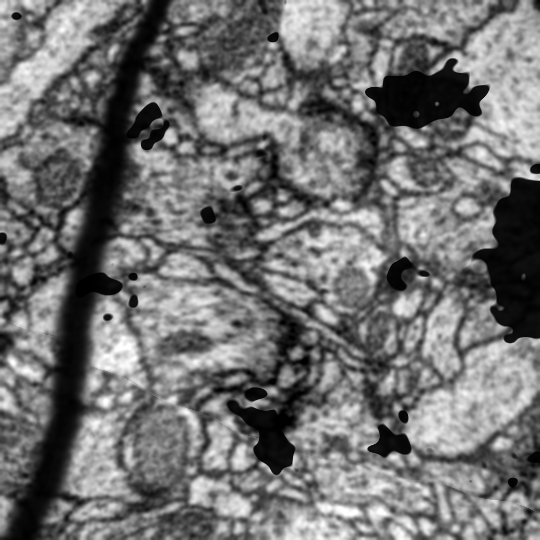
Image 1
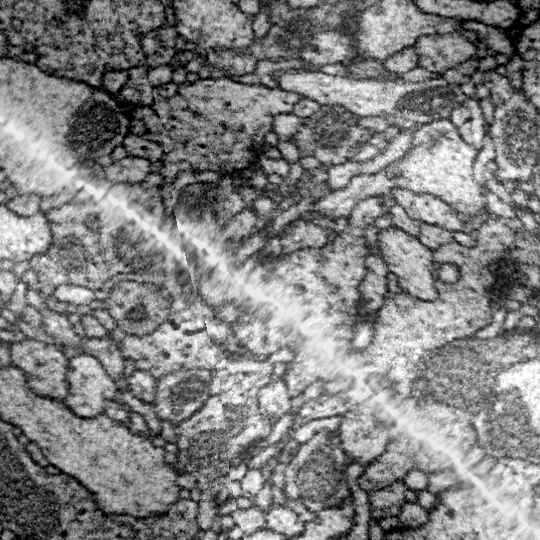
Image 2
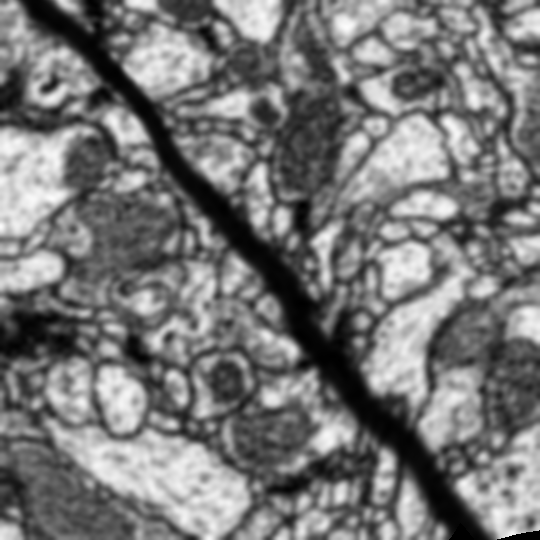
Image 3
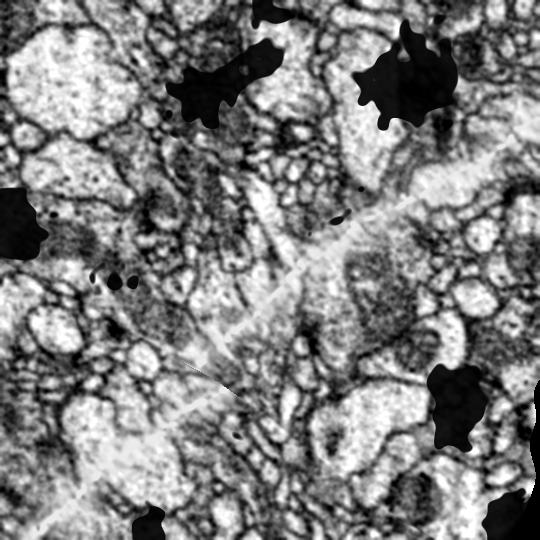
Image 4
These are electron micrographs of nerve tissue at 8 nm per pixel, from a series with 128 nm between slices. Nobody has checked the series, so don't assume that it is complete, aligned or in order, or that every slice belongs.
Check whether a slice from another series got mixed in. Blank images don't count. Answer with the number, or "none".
none

